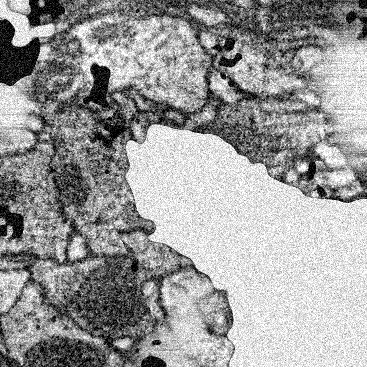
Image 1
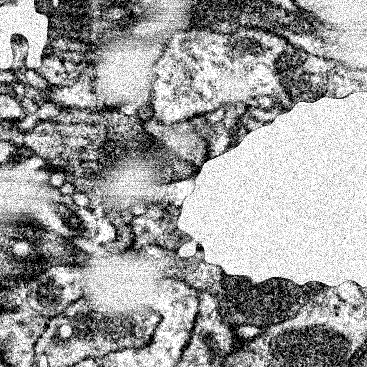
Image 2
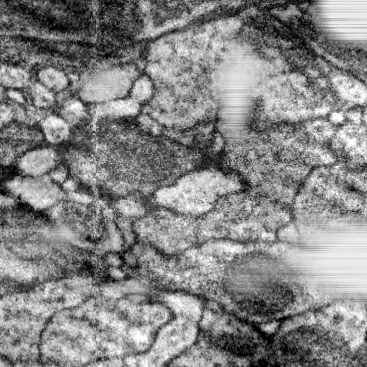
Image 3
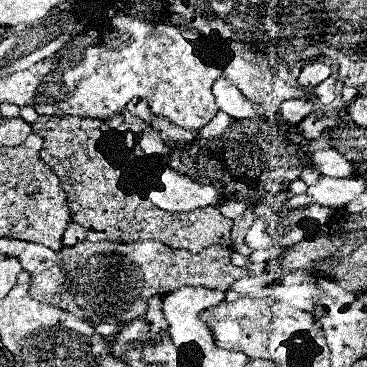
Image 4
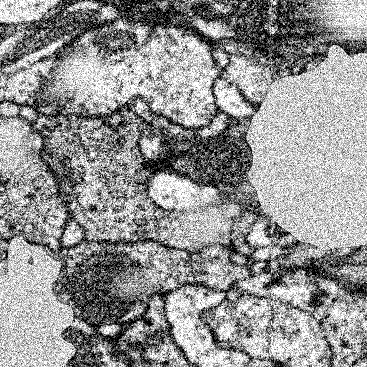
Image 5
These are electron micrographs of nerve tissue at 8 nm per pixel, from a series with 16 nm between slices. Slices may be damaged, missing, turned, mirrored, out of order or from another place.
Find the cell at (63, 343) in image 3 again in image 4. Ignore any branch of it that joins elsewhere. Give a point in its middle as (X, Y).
(268, 329)

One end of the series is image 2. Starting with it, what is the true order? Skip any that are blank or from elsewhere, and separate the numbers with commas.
2, 1, 5, 4, 3

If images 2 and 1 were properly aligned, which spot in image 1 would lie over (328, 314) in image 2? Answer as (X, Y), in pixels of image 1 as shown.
(46, 327)

